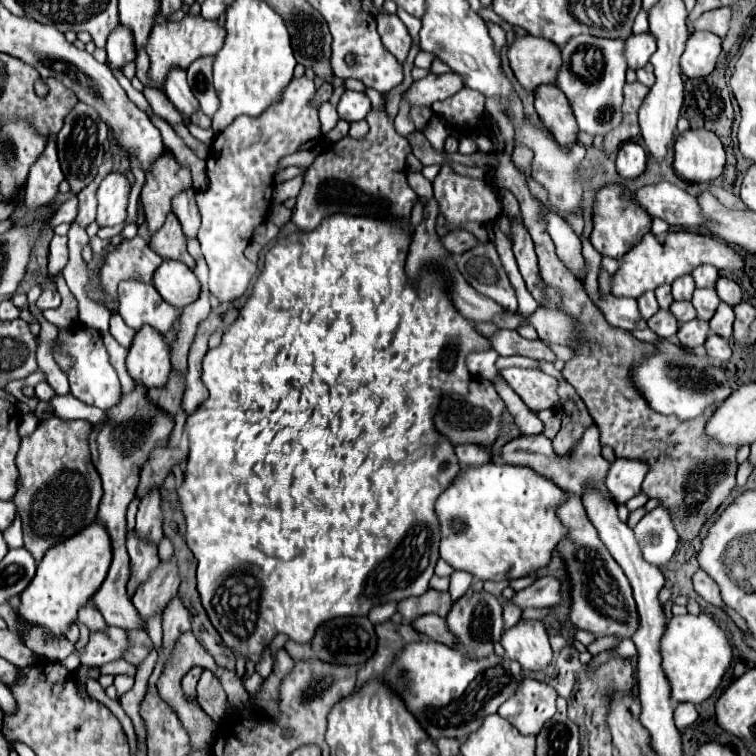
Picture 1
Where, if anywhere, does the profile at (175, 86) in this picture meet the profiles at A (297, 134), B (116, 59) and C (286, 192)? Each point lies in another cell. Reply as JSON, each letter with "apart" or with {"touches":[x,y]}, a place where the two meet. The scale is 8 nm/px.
{"A":"apart","B":"apart","C":"apart"}

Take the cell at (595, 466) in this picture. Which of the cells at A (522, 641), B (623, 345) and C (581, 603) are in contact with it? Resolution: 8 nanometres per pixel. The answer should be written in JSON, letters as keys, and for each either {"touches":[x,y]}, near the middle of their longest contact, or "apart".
{"A":"apart","B":{"touches":[599,434]},"C":{"touches":[572,492]}}

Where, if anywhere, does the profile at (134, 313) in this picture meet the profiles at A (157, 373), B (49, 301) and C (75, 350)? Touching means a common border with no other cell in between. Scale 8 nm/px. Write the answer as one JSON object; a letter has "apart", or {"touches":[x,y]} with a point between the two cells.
{"A":{"touches":[153,328]},"B":"apart","C":"apart"}

